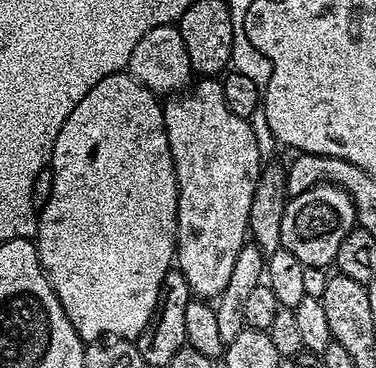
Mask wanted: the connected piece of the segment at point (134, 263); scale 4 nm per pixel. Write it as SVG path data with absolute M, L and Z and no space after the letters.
M127 71L115 72L78 106L62 122L62 130L58 130L58 138L54 142L54 150L50 161L50 173L52 172L52 193L48 196L48 201L44 204L44 209L40 212L40 221L36 224L36 249L38 258L42 262L44 272L48 275L50 286L54 290L58 302L62 302L62 310L66 310L66 318L70 318L70 326L80 335L81 340L85 342L100 342L105 338L135 338L140 335L140 331L150 322L154 314L154 306L158 306L158 290L162 290L162 278L173 271L174 261L176 259L176 207L178 206L178 190L176 189L176 171L174 162L170 154L170 142L166 138L166 126L164 125L164 110L157 93L152 92L142 82L135 80Z

